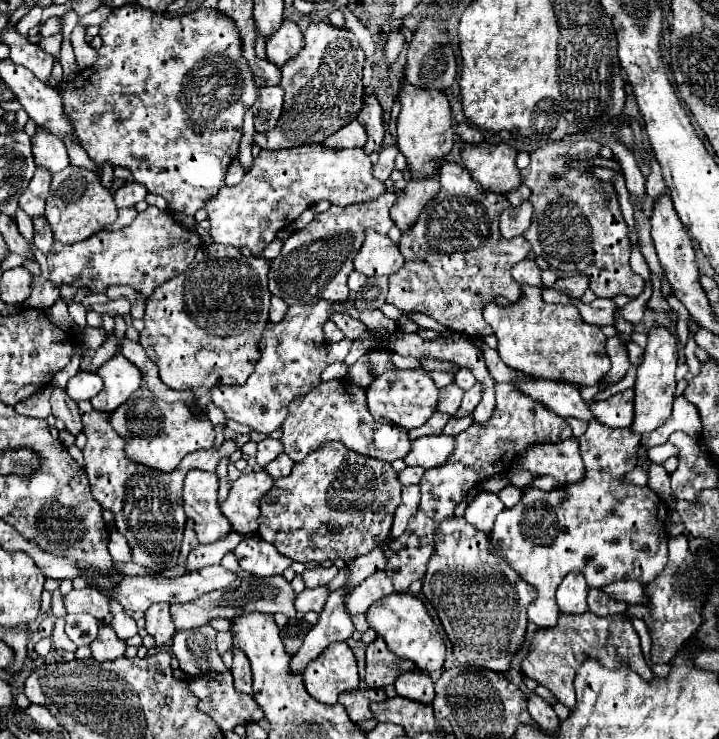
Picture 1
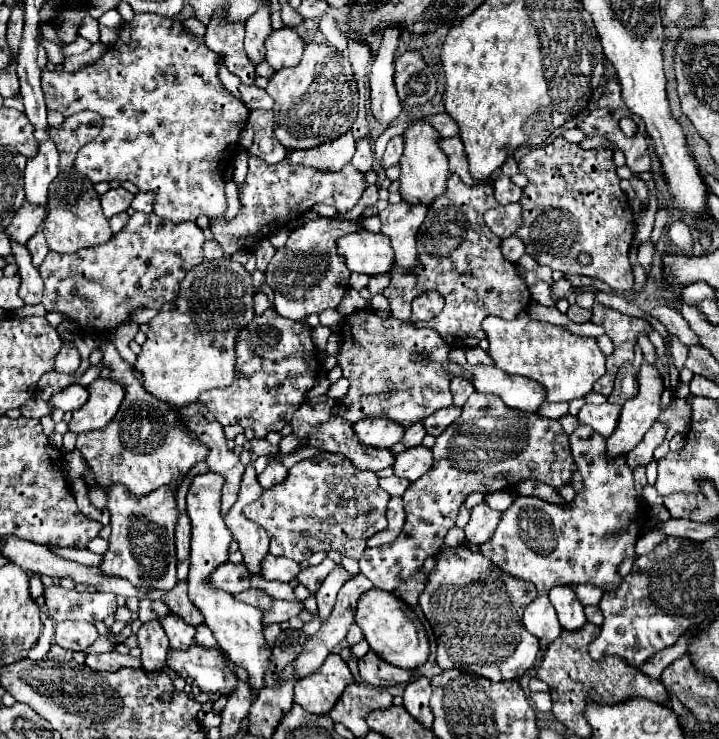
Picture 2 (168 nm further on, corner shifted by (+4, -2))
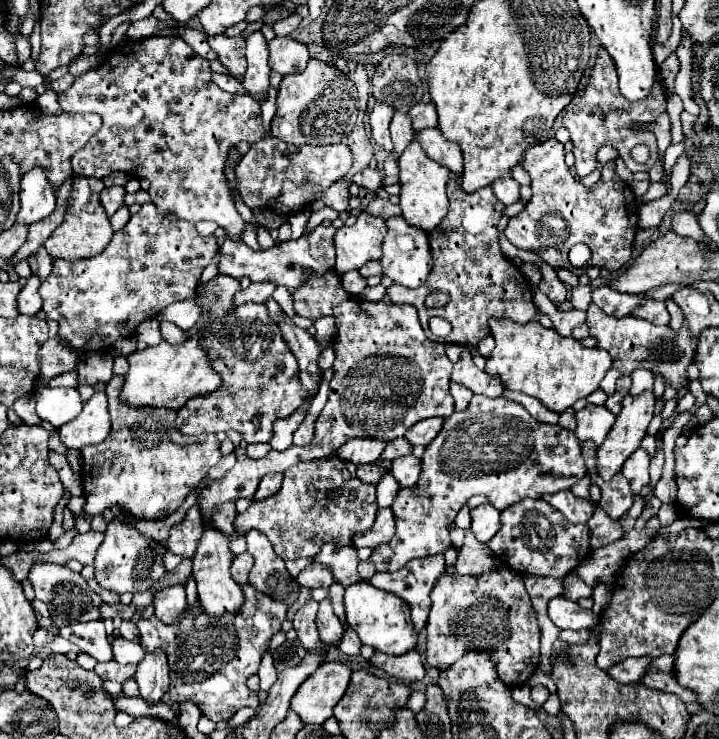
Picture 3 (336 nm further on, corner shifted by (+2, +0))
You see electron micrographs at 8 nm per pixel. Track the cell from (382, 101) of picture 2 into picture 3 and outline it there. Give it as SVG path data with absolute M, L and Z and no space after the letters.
M376 103L372 113L370 113L370 127L372 127L372 139L376 141L378 147L382 147L386 153L392 153L392 141L390 141L390 119L394 115L394 107Z

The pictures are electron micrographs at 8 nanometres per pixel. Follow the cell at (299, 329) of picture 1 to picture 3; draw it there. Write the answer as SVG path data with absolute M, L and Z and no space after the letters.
M246 303L236 307L228 317L222 317L214 325L210 325L202 335L200 335L200 345L210 357L212 369L220 373L222 385L220 389L196 397L188 401L178 411L178 417L174 421L174 429L178 429L184 435L202 435L202 433L220 433L220 431L238 431L246 443L268 443L272 437L272 423L282 417L290 417L304 401L304 389L300 387L298 381L298 361L288 349L288 343L282 339L282 333L278 325L270 319L266 313L266 305L260 303Z

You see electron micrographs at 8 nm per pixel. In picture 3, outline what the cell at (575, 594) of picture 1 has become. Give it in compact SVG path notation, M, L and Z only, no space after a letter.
M562 595L554 597L548 603L548 617L558 629L592 629L598 623L598 617L590 609L582 609L578 603L564 599Z

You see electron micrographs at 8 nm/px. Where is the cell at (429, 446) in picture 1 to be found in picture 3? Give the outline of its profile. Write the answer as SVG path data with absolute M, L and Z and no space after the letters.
M414 455L396 457L396 459L392 461L390 473L392 473L392 477L398 481L400 487L416 485L416 481L418 481L418 477L420 477L420 459L416 459Z

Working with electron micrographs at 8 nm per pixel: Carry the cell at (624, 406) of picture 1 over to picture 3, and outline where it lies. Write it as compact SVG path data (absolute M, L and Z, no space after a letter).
M586 405L582 411L576 413L576 431L574 435L578 437L580 443L592 441L596 447L600 447L612 429L614 415L604 407L604 405Z

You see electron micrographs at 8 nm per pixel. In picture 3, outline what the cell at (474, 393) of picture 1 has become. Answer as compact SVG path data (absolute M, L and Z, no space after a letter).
M440 417L424 419L424 421L416 423L416 425L414 425L412 429L408 429L408 433L406 433L408 443L412 443L412 445L428 445L428 443L436 437L436 433L440 431L442 423L444 423L444 419L440 419Z

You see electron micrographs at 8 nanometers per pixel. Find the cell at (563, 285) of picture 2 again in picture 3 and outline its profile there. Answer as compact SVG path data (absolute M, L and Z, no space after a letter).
M540 263L540 269L542 269L544 277L542 277L542 281L540 281L538 289L540 289L542 293L546 293L554 305L564 303L564 301L566 301L566 293L568 293L568 291L566 291L566 285L558 279L558 275L556 275L554 267L550 267L550 265L546 265L546 263Z

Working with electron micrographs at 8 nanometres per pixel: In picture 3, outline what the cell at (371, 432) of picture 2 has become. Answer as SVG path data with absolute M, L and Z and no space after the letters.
M350 439L346 445L342 445L336 453L336 457L344 463L354 463L354 465L364 465L364 463L374 463L384 449L382 441L376 439Z

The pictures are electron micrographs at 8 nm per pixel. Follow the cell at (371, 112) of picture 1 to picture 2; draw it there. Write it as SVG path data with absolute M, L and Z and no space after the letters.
M362 137L362 139L358 141L358 149L356 149L354 157L352 157L352 165L358 167L358 171L362 171L362 173L368 173L368 171L372 169L372 165L374 165L370 141L372 141L370 137Z

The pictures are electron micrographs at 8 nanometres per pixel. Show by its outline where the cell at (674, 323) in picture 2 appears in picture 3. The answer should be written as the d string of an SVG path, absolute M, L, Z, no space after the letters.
M646 299L642 305L638 305L632 311L632 315L638 317L638 319L646 319L654 325L668 325L668 321L670 321L668 311L666 311L666 303L664 301L654 301L654 299Z

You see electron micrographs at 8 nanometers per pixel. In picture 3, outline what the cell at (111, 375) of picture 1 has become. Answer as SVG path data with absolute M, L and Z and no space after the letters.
M96 391L90 401L84 403L82 413L60 427L60 441L66 449L82 449L86 445L96 445L106 439L110 433L110 415L108 415L108 397L104 391Z

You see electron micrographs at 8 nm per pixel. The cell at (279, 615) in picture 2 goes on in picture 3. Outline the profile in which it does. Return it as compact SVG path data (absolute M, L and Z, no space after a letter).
M244 583L244 609L240 613L228 613L228 617L218 617L212 621L200 603L186 607L180 621L164 625L156 615L150 619L138 619L140 645L146 653L162 649L168 657L170 667L170 693L168 701L176 709L180 703L194 703L198 711L218 721L228 721L242 707L258 707L258 695L248 689L246 679L258 673L260 659L268 649L272 635L280 631L282 621L286 619L286 605L272 601L264 593L252 589Z

